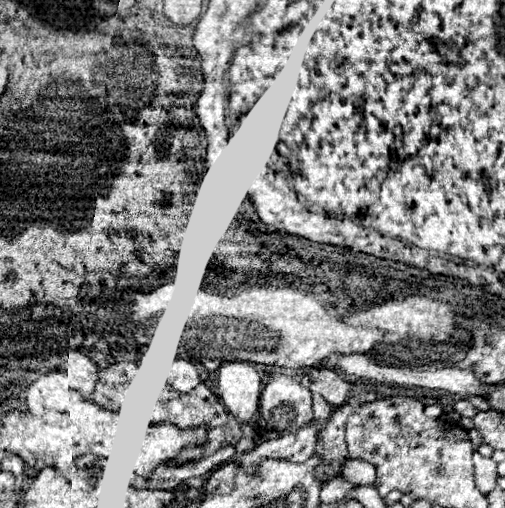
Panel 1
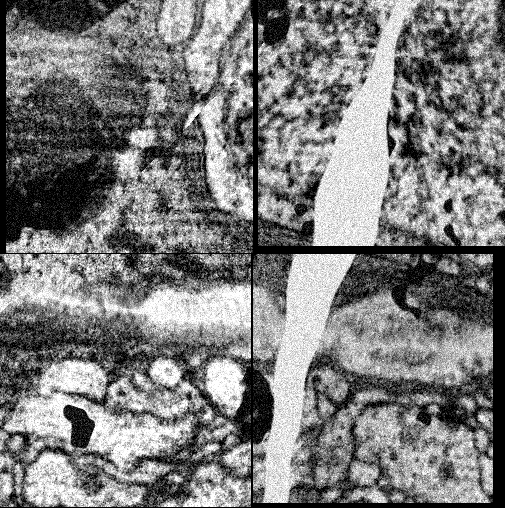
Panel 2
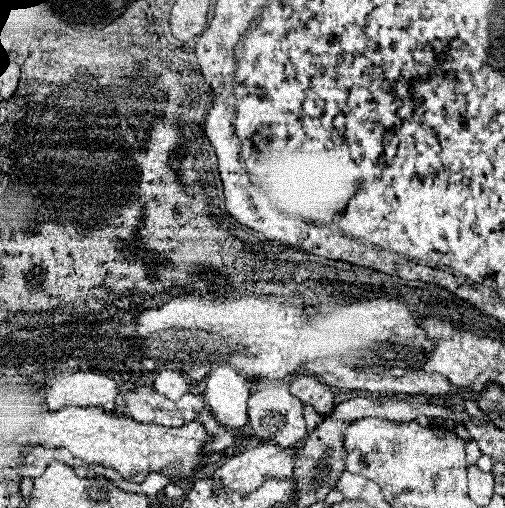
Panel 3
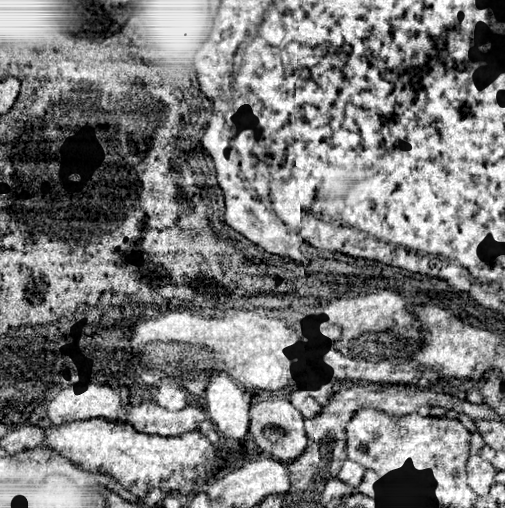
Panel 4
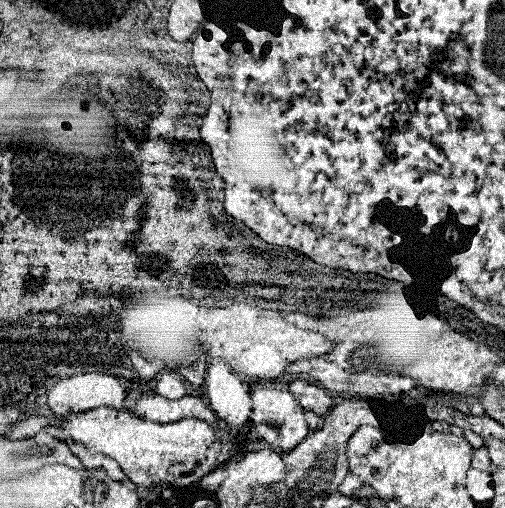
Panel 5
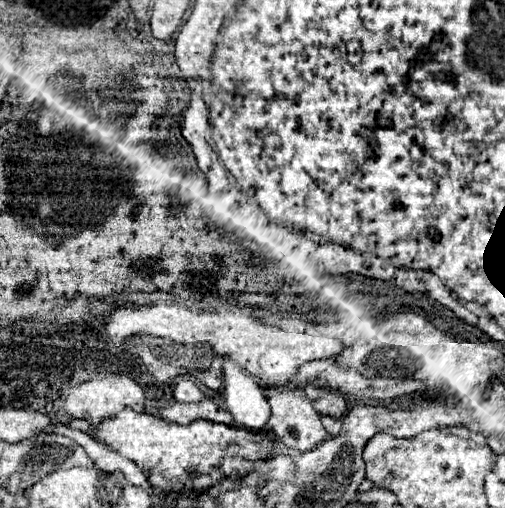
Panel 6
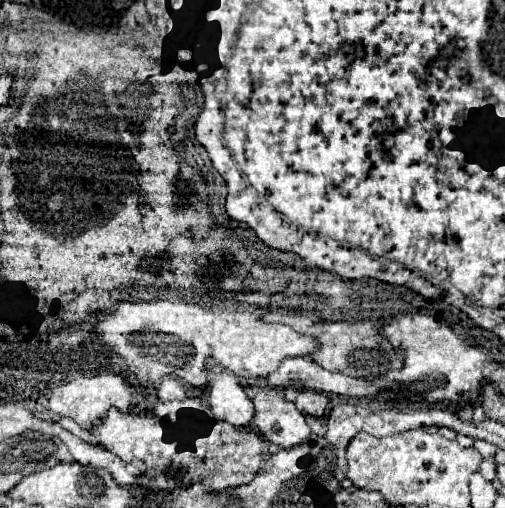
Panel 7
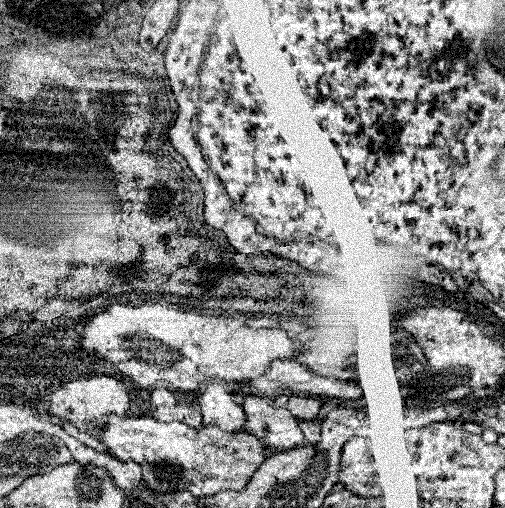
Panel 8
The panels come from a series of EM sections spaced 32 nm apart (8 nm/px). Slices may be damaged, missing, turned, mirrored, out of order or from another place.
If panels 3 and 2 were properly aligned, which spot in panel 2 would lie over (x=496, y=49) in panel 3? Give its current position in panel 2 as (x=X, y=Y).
(x=504, y=34)

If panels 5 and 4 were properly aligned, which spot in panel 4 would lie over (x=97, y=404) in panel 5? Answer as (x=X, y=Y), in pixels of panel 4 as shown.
(x=97, y=416)

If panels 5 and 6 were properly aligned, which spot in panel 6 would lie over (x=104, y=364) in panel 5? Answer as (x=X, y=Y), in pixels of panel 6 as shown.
(x=121, y=367)

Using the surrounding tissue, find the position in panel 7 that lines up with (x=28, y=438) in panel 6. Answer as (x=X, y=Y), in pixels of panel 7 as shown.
(x=11, y=435)

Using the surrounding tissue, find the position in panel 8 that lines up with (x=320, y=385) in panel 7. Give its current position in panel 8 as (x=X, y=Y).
(x=314, y=388)

